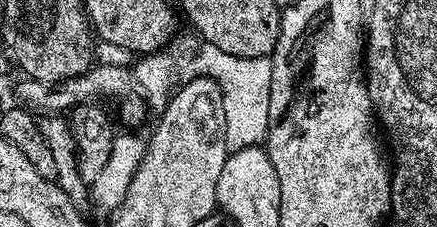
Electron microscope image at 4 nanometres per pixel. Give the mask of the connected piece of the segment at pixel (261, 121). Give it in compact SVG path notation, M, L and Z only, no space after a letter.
M200 44L187 69L191 77L213 78L222 91L225 141L230 152L262 144L267 137L269 93L272 91L272 63L268 56L247 58L229 55L213 44Z

